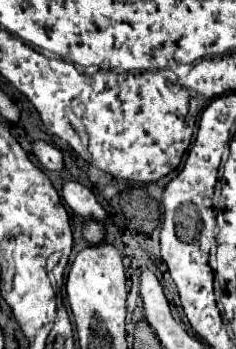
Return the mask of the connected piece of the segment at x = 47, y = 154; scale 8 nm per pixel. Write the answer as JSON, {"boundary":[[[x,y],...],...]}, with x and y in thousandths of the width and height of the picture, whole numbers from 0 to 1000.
{"boundary":[[[157,404],[157,410],[140,410],[131,433],[191,490],[267,490],[267,444],[225,415],[208,415],[191,404]]]}

